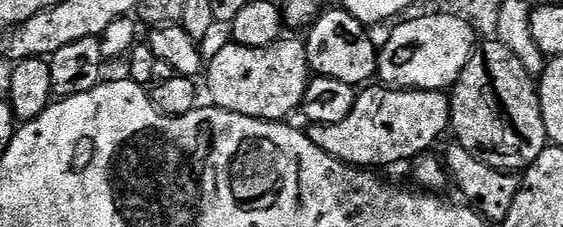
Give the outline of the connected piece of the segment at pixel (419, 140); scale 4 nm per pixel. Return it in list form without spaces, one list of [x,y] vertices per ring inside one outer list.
[[[377,87],[361,90],[348,115],[348,119],[340,119],[340,123],[327,125],[310,125],[308,135],[320,151],[332,155],[332,159],[343,161],[346,165],[373,170],[374,165],[398,165],[401,161],[413,162],[415,159],[429,154],[430,149],[442,137],[442,132],[450,129],[450,98],[440,89],[396,89],[393,87]]]

